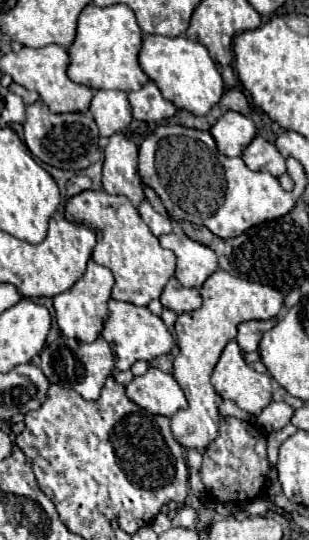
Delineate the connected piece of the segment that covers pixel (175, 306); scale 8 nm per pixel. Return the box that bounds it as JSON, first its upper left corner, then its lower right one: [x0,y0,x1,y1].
[161,277,201,315]

